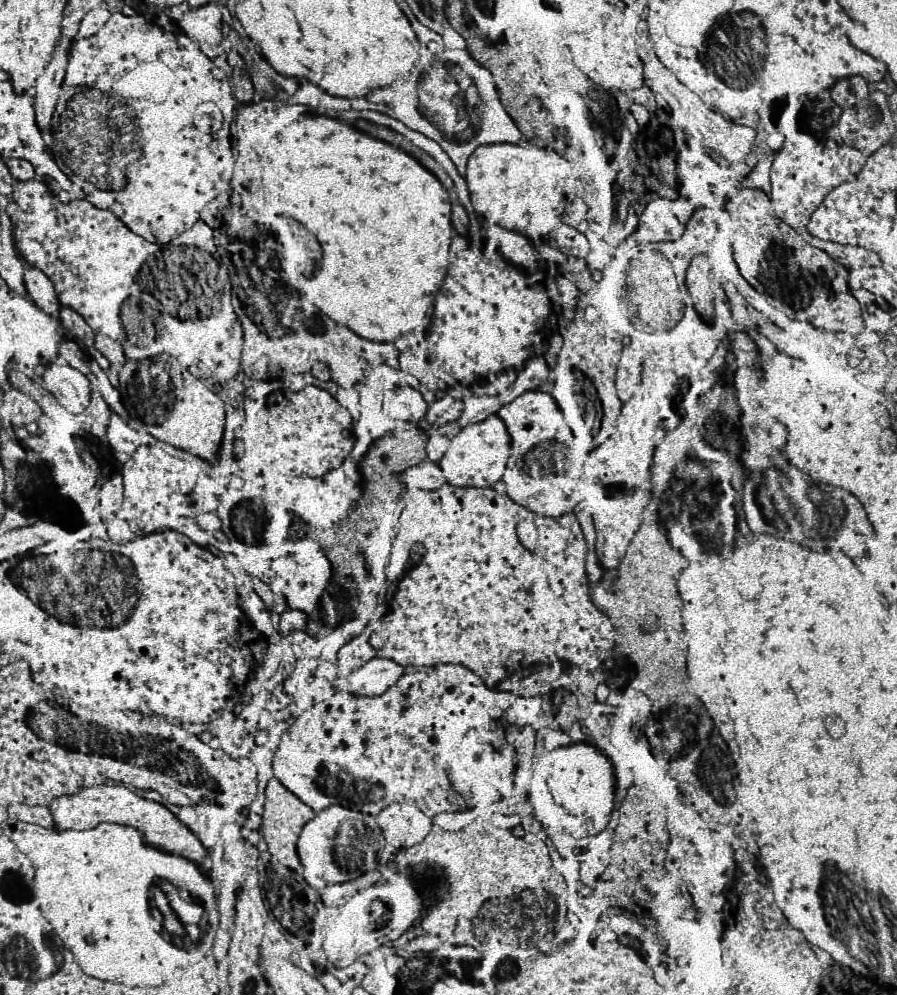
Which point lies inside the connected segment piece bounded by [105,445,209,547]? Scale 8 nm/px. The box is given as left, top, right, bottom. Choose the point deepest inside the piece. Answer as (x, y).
(157, 485)

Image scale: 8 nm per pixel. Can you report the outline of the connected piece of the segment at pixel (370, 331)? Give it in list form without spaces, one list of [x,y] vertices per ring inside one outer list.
[[[311,115],[293,127],[297,120],[281,131],[279,141],[263,157],[265,199],[271,211],[283,215],[277,215],[270,225],[278,241],[287,245],[293,235],[311,233],[321,245],[321,259],[315,271],[285,273],[284,278],[302,295],[303,317],[307,318],[309,305],[363,339],[391,343],[429,317],[443,283],[453,235],[449,195],[429,171],[381,139],[359,133],[327,115]]]

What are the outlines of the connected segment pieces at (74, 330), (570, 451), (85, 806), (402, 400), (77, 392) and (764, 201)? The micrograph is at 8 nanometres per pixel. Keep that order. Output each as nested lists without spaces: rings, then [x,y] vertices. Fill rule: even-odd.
[[[61,305],[59,321],[67,329],[67,333],[71,333],[73,337],[77,337],[83,345],[91,347],[93,333],[91,333],[91,329],[87,329],[87,323],[83,321],[83,317],[79,317],[79,313],[75,313],[73,309],[67,309],[67,305]]]
[[[521,393],[519,397],[503,405],[495,415],[503,421],[511,447],[507,469],[503,473],[505,495],[517,505],[527,507],[531,513],[541,517],[559,517],[571,511],[579,503],[583,459],[579,453],[579,443],[571,435],[561,411],[555,409],[549,393]]]
[[[117,783],[87,787],[75,793],[67,793],[63,797],[55,797],[55,801],[51,801],[49,805],[49,813],[53,819],[53,827],[57,831],[67,831],[67,829],[81,831],[81,829],[91,829],[99,823],[117,823],[117,825],[139,829],[145,841],[151,841],[151,845],[159,845],[159,849],[167,849],[167,853],[187,857],[189,861],[195,861],[195,863],[205,857],[205,851],[199,839],[187,827],[183,827],[165,807],[153,801],[141,799],[135,791]]]
[[[407,385],[397,387],[391,393],[385,393],[385,405],[383,405],[383,413],[391,419],[397,421],[421,421],[427,413],[429,405],[425,403],[423,395]]]
[[[47,365],[43,373],[43,387],[71,413],[81,413],[89,403],[87,379],[69,365]]]
[[[743,189],[735,199],[729,201],[727,209],[737,217],[739,229],[733,235],[733,257],[739,265],[741,275],[747,279],[747,283],[763,293],[769,293],[775,301],[785,305],[791,311],[793,319],[807,321],[815,329],[821,331],[839,331],[839,333],[849,333],[857,335],[861,329],[861,313],[859,305],[853,299],[853,295],[847,289],[847,269],[829,257],[825,251],[805,243],[791,227],[787,227],[783,221],[779,221],[773,211],[767,195],[757,189]]]

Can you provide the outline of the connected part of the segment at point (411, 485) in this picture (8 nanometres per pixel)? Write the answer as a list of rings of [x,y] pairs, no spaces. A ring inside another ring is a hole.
[[[423,461],[421,465],[413,469],[425,469],[425,471],[405,471],[403,485],[405,489],[431,489],[435,491],[443,483],[443,475],[437,465]]]

